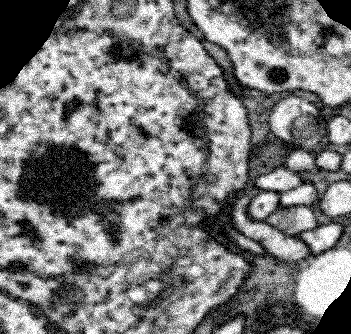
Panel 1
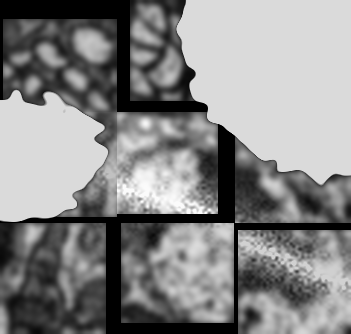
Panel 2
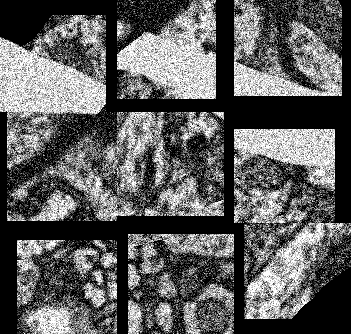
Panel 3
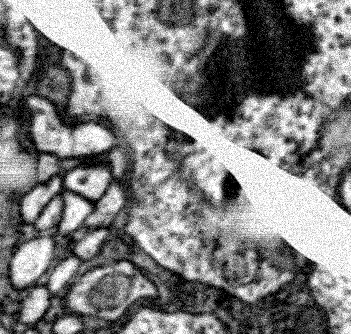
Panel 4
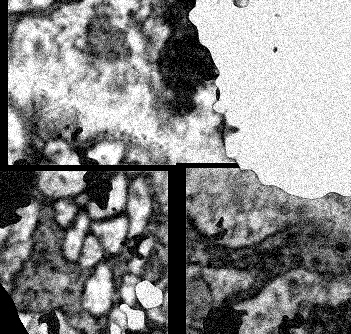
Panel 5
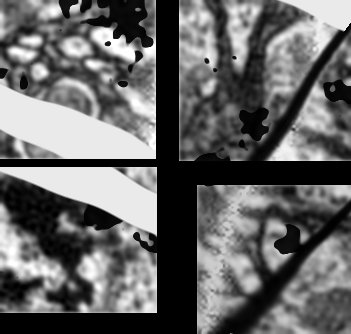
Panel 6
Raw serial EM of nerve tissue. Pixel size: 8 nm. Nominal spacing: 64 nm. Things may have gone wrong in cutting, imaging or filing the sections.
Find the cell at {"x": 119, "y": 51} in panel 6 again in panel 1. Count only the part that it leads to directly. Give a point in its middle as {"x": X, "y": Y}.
{"x": 341, "y": 197}

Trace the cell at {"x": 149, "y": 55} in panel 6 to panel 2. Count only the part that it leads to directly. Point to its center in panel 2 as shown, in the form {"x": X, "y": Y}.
{"x": 139, "y": 31}

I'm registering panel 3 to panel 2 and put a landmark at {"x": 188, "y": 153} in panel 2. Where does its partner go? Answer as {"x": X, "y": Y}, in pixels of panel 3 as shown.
{"x": 103, "y": 156}

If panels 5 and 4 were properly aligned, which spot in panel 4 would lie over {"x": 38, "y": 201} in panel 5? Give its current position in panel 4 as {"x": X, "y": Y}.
{"x": 31, "y": 140}

